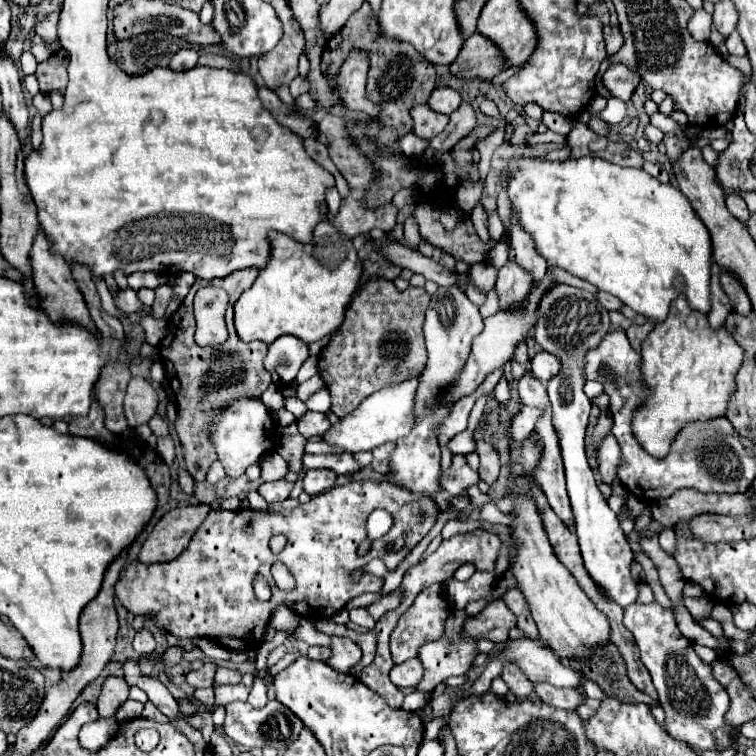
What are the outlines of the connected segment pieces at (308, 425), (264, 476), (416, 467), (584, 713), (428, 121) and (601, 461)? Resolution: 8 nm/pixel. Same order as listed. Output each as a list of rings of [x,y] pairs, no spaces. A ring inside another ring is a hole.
[[[308,410],[302,418],[298,418],[296,426],[304,438],[312,438],[312,436],[318,436],[320,432],[324,432],[330,426],[330,422],[328,422],[326,414],[318,414],[318,412]]]
[[[270,452],[268,456],[264,456],[261,461],[261,480],[268,482],[268,480],[280,480],[280,476],[286,476],[288,468],[284,458],[280,458],[278,452]]]
[[[456,286],[438,288],[432,296],[432,302],[426,310],[424,338],[428,348],[428,364],[420,376],[414,404],[414,426],[408,436],[398,440],[396,448],[390,452],[390,470],[384,474],[384,480],[400,488],[410,490],[412,494],[434,496],[442,490],[440,484],[440,446],[438,446],[438,428],[450,416],[454,402],[448,400],[448,390],[456,384],[472,348],[472,340],[482,332],[482,316],[478,306],[474,306],[466,294]]]
[[[576,686],[576,690],[584,694],[584,696],[582,696],[582,704],[576,708],[576,712],[578,712],[578,714],[584,718],[584,720],[586,720],[586,718],[590,718],[590,716],[592,716],[592,714],[598,710],[598,706],[600,706],[600,700],[592,700],[592,698],[588,698],[582,686]]]
[[[418,104],[412,108],[412,120],[414,120],[414,134],[420,138],[430,140],[436,136],[436,132],[444,130],[444,124],[448,124],[448,116],[434,112],[426,104]]]
[[[606,434],[600,444],[602,446],[596,452],[600,476],[602,476],[604,484],[612,484],[618,474],[618,466],[620,466],[620,446],[612,434]]]

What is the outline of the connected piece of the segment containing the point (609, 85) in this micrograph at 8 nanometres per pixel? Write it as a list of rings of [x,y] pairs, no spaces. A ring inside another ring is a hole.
[[[610,64],[608,70],[600,76],[600,82],[610,92],[610,96],[626,102],[630,100],[634,88],[638,86],[640,76],[624,64]]]

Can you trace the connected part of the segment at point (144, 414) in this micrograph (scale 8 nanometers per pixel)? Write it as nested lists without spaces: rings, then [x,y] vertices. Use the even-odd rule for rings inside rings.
[[[136,376],[128,382],[126,398],[124,398],[124,414],[128,418],[130,428],[136,428],[148,422],[158,408],[158,394],[150,386],[148,380]]]

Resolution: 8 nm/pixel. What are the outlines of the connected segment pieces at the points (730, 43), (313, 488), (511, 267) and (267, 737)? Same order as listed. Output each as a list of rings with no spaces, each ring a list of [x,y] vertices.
[[[732,32],[732,34],[726,38],[726,48],[728,48],[728,54],[736,54],[736,56],[744,56],[744,54],[746,54],[746,48],[744,48],[738,32]]]
[[[314,470],[314,472],[306,472],[304,478],[302,478],[302,486],[304,486],[304,492],[310,494],[310,496],[316,496],[320,492],[326,492],[334,486],[334,480],[336,480],[336,474],[334,472],[328,472],[328,470]]]
[[[506,262],[506,266],[498,272],[494,290],[498,294],[502,310],[518,308],[532,292],[532,276],[528,276],[528,272],[522,272],[522,268],[516,268],[516,264]]]
[[[270,700],[260,710],[252,708],[248,702],[232,702],[226,706],[224,732],[236,744],[242,744],[248,750],[272,746],[272,748],[284,752],[288,748],[288,744],[292,744],[292,740],[296,740],[296,736],[302,732],[302,728],[304,728],[302,720],[290,708],[284,708],[284,704],[280,704],[278,700]]]

